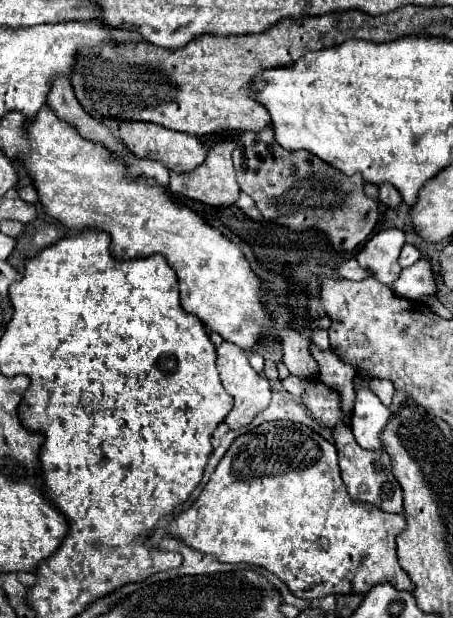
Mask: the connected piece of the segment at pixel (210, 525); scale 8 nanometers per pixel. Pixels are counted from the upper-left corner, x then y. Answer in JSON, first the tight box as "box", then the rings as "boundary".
{"box":[167,421,413,599],"boundary":[[[273,421],[261,423],[233,441],[197,501],[169,521],[167,533],[223,563],[263,567],[275,573],[295,597],[317,599],[329,593],[365,595],[377,583],[391,583],[395,589],[413,591],[413,583],[401,569],[395,551],[395,539],[403,527],[403,515],[385,513],[375,505],[349,499],[333,443],[305,425]]]}

